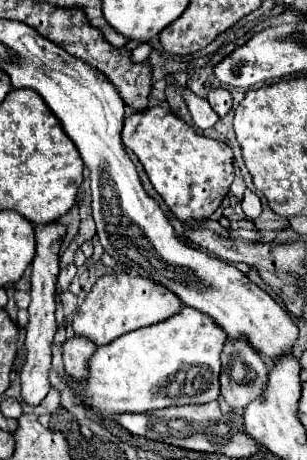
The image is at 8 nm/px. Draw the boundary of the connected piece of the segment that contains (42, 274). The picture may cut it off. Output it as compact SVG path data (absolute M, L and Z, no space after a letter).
M47 223L47 225L35 225L35 239L37 239L37 253L31 263L31 305L29 305L29 323L25 325L27 337L25 337L25 349L27 357L21 367L20 384L21 396L27 405L39 405L47 391L51 389L47 381L47 371L51 365L51 341L57 331L55 323L55 283L59 275L59 251L63 237L67 233L67 227L63 223Z

